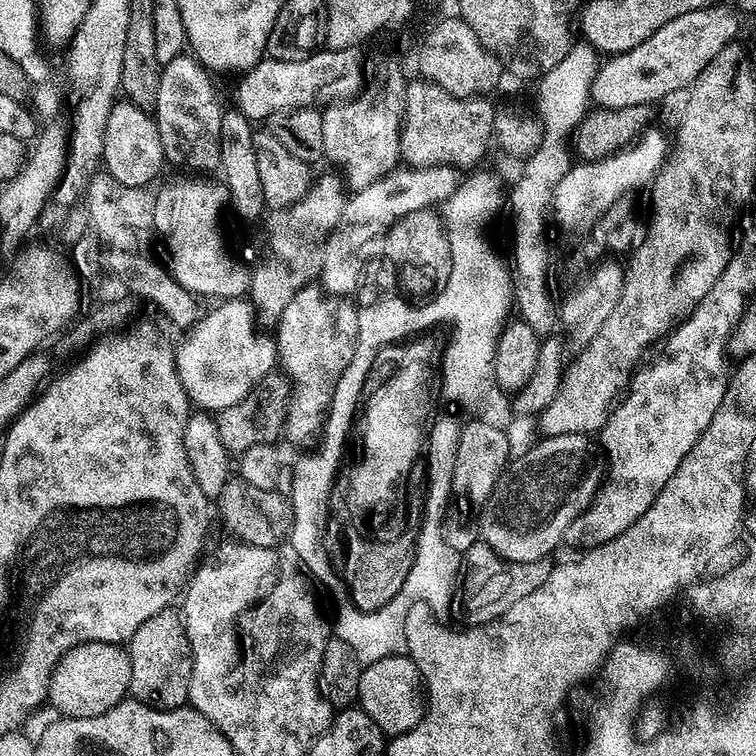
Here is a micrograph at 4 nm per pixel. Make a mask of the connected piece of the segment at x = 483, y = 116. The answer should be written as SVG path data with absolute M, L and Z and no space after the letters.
M416 78L404 90L404 125L400 128L400 155L410 168L468 168L472 170L493 143L495 110L488 98L463 100L446 94L437 84Z

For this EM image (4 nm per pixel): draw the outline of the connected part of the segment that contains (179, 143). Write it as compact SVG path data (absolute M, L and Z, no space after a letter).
M189 53L163 65L154 119L162 139L165 161L192 170L221 167L221 114L223 105L207 68Z

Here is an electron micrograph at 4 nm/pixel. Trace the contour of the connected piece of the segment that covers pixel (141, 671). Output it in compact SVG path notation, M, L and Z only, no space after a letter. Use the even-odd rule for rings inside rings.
M165 610L154 614L154 618L146 618L127 641L126 651L132 671L128 691L135 699L153 708L183 708L188 704L192 673L192 661L188 657L192 655L192 647L179 611ZM148 656L184 656L184 660L151 660Z

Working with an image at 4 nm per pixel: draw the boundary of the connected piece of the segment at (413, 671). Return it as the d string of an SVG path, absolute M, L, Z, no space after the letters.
M387 656L373 664L365 664L360 670L358 682L358 706L377 726L384 731L385 737L401 736L414 730L424 718L426 689L420 679L420 666L411 656Z

